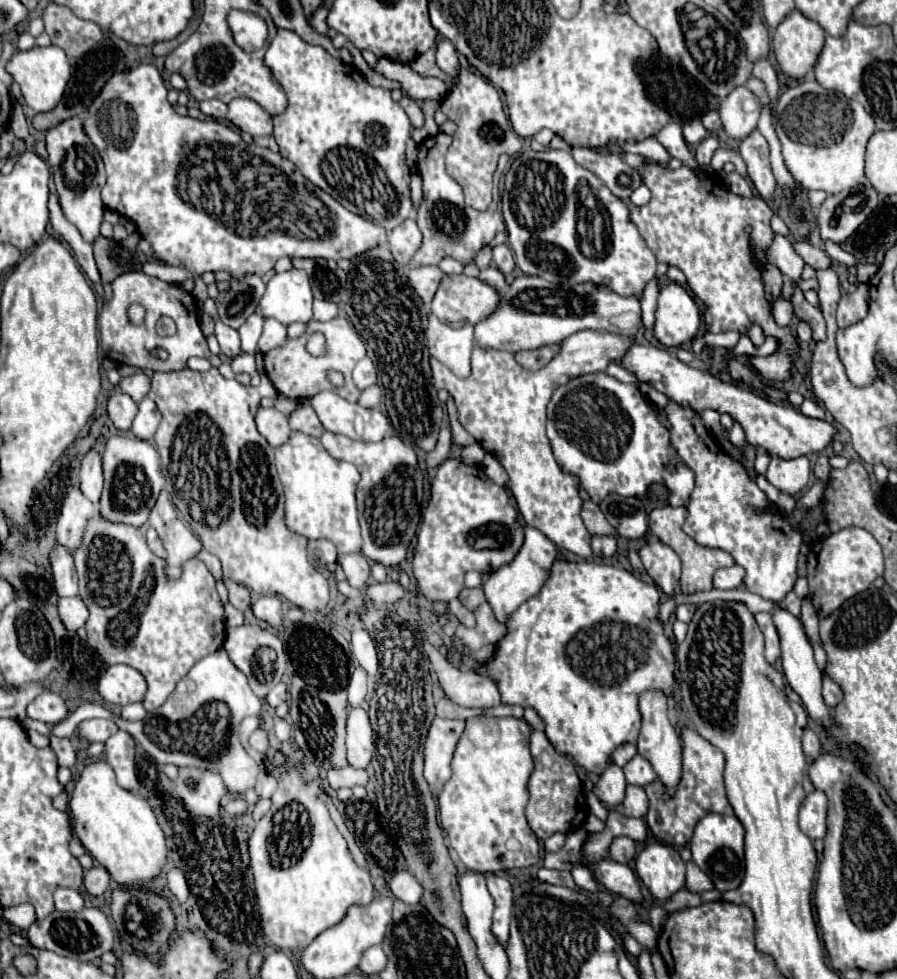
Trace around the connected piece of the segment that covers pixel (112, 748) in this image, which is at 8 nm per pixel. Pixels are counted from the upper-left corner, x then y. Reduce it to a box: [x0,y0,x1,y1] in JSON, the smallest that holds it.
[103,730,139,794]

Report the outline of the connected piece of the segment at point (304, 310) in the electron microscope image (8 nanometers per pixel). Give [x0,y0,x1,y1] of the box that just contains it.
[259,270,313,326]

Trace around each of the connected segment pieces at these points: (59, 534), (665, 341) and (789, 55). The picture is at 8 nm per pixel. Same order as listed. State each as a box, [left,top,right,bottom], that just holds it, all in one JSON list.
[[55,488,97,554],[655,282,701,346],[773,10,825,80]]

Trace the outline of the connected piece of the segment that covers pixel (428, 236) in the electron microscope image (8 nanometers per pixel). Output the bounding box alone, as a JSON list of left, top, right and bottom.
[407,132,505,268]

